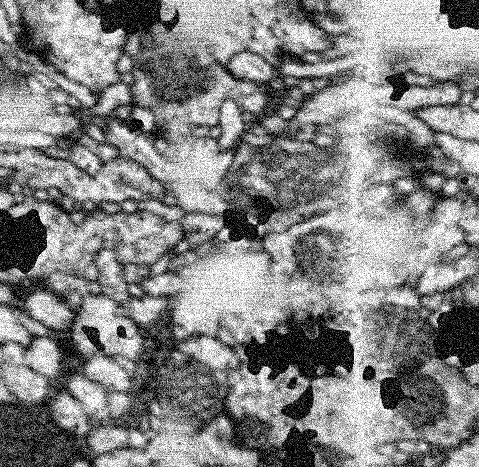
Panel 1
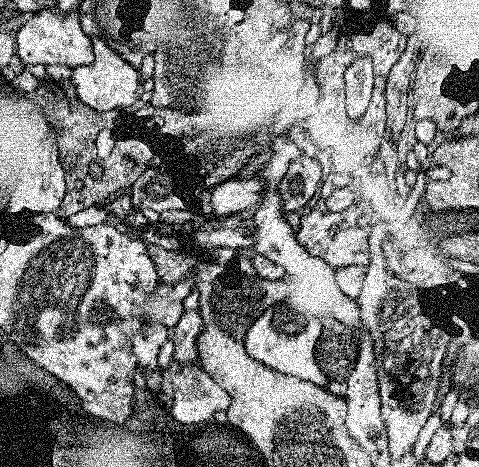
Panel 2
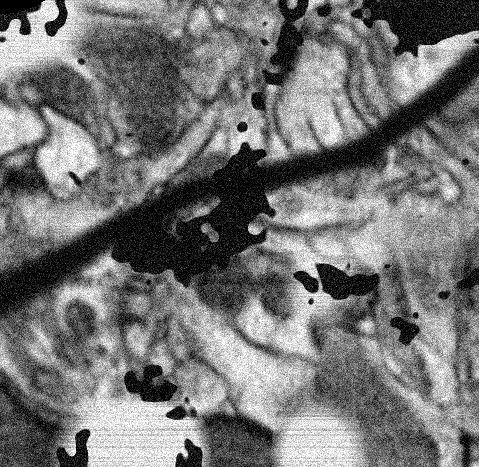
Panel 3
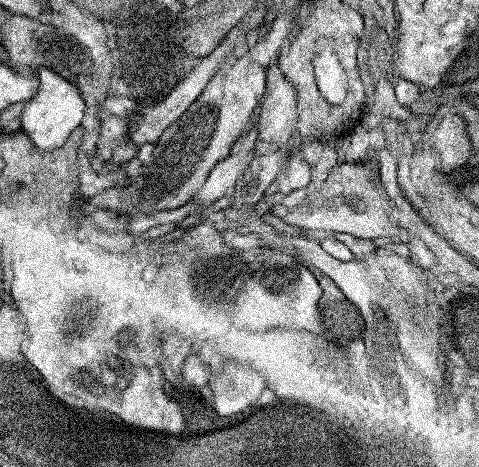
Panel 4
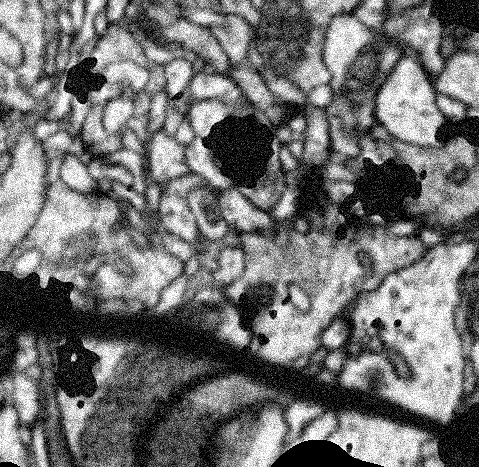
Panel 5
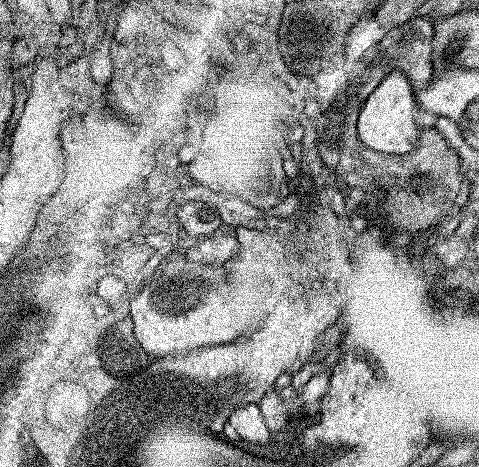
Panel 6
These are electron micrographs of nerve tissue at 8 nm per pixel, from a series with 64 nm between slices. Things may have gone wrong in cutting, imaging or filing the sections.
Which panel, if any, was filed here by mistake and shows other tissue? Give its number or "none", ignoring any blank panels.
1

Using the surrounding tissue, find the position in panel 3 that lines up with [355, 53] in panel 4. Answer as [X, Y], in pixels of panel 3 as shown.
[350, 98]

